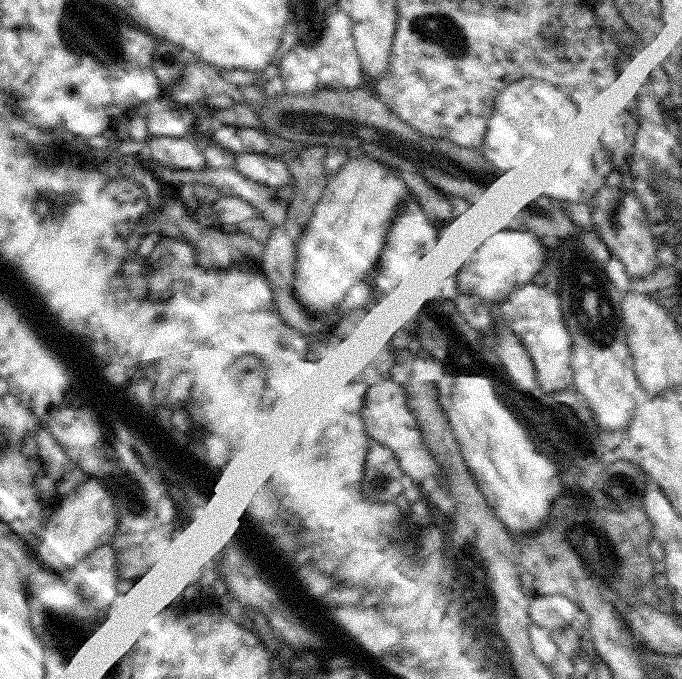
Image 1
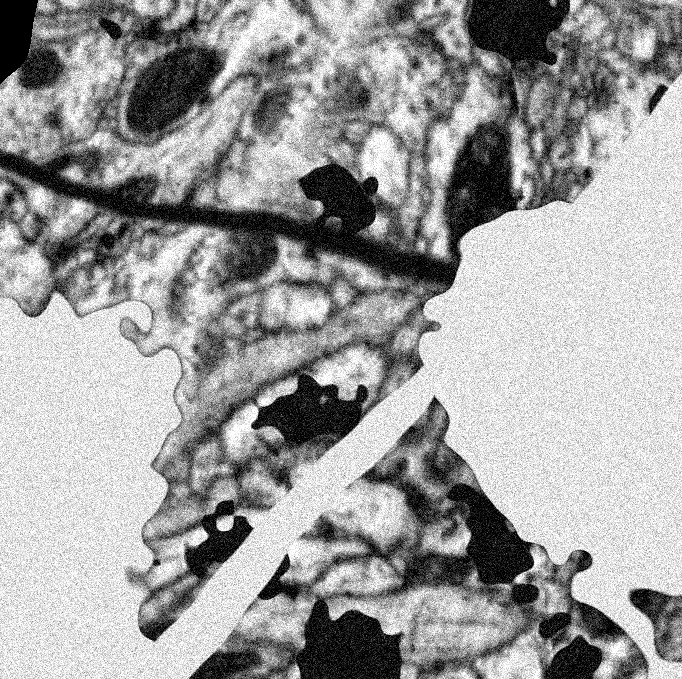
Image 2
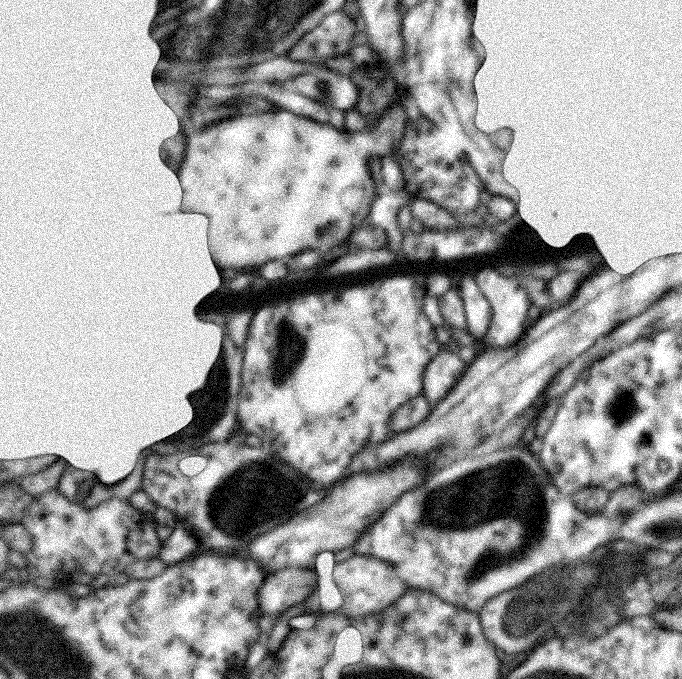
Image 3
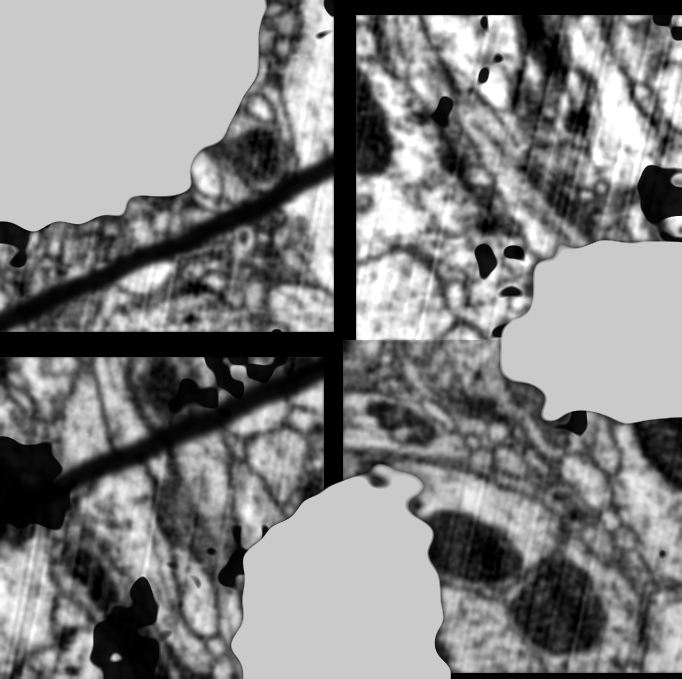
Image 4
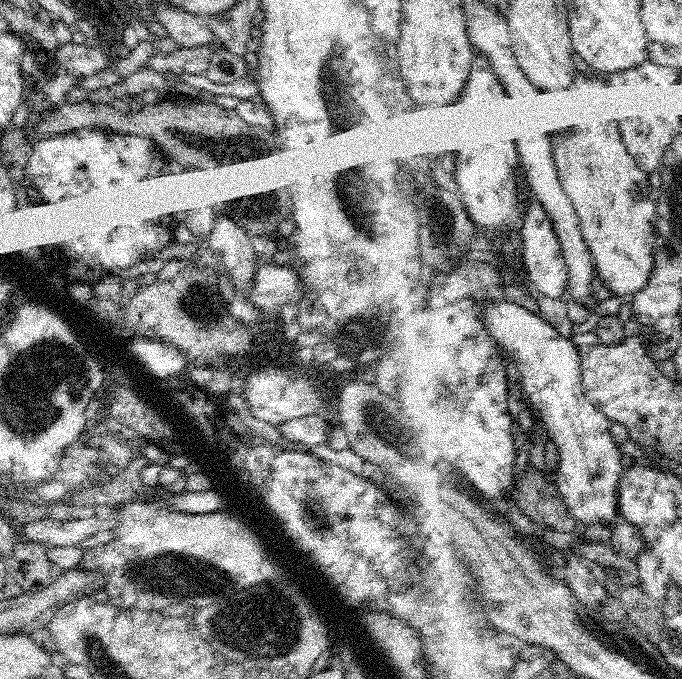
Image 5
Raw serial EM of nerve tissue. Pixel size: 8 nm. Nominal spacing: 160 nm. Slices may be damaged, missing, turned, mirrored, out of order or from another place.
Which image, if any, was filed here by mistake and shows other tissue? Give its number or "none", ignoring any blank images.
3

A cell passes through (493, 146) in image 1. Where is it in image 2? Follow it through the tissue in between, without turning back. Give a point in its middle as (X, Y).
(517, 674)

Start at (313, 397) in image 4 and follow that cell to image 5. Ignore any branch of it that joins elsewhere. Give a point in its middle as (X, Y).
(666, 15)

